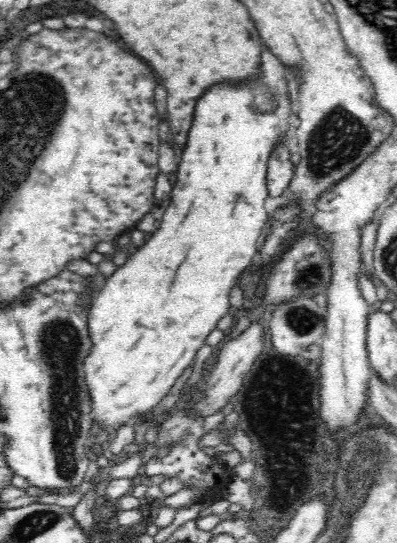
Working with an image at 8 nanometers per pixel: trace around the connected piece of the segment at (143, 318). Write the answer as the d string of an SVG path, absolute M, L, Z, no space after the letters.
M261 44L261 67L259 81L247 81L243 87L230 87L230 85L213 85L211 93L201 99L201 103L196 103L197 119L193 119L189 135L187 135L187 145L181 151L181 165L177 167L177 182L172 186L169 205L165 207L165 213L161 219L159 228L147 235L146 242L139 247L132 248L125 263L117 268L115 272L105 280L101 289L94 295L91 307L86 311L86 331L91 337L91 349L82 359L83 381L87 385L89 393L89 402L91 402L91 421L90 438L99 443L107 438L112 438L117 433L119 427L123 425L134 426L140 422L141 417L150 416L153 408L169 393L171 388L177 382L177 379L183 374L187 367L192 366L195 353L203 347L207 337L216 328L217 321L227 313L233 312L229 304L229 295L231 289L239 283L241 273L251 265L255 253L260 251L261 242L266 234L266 228L271 220L271 214L265 209L265 201L269 197L269 190L266 186L266 161L269 152L276 144L276 141L283 137L289 129L289 115L291 115L290 100L284 99L287 95L284 66L281 60L266 47Z

